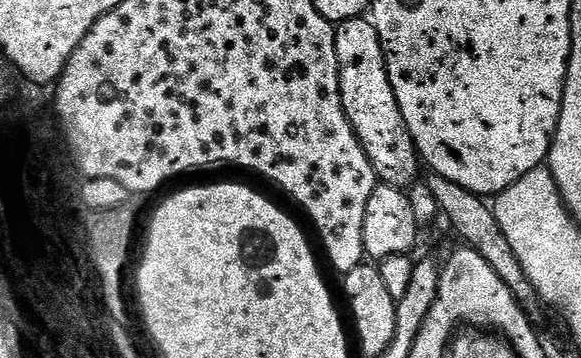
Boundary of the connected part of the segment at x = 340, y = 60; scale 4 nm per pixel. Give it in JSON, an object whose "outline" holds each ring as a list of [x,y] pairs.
{"outline":[[[368,16],[340,22],[335,29],[335,55],[339,71],[339,91],[343,111],[382,185],[409,187],[418,180],[419,154],[407,131],[403,111],[395,99],[389,72],[385,66],[385,52]]]}

